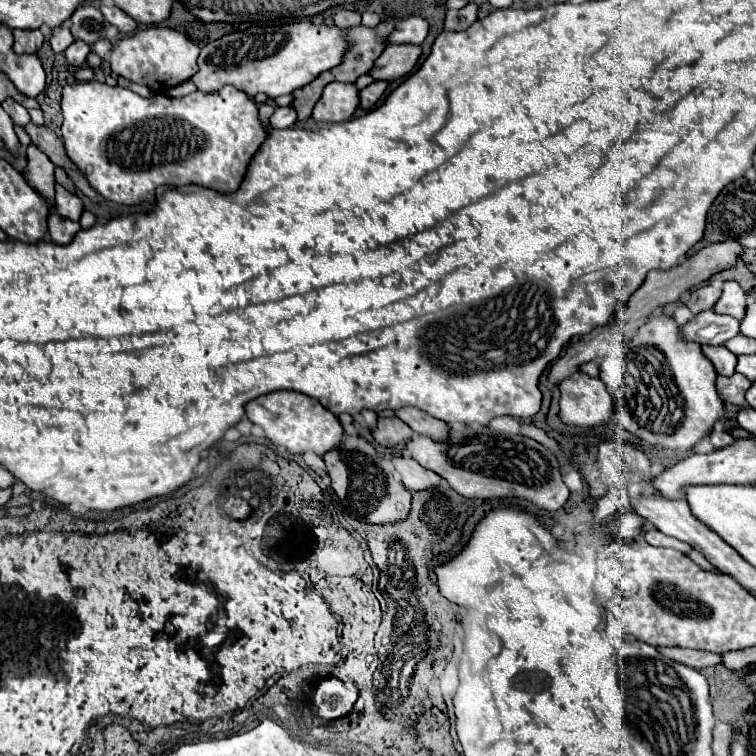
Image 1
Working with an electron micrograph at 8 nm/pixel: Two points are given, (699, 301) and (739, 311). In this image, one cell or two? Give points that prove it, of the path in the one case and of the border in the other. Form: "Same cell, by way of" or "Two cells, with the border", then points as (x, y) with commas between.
Two cells, with the border (713, 310), (715, 303), (717, 303), (717, 301), (721, 298), (722, 295), (722, 288), (720, 286)

